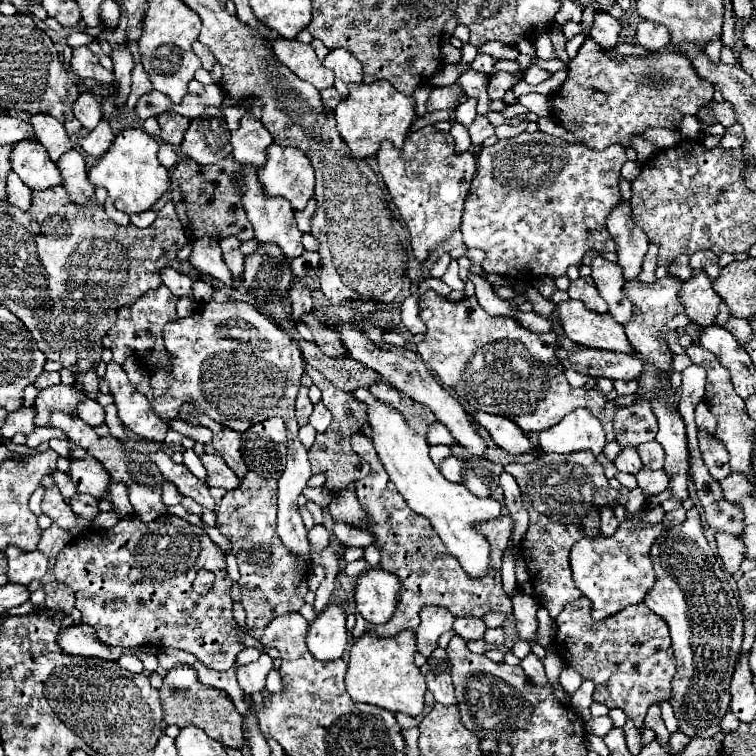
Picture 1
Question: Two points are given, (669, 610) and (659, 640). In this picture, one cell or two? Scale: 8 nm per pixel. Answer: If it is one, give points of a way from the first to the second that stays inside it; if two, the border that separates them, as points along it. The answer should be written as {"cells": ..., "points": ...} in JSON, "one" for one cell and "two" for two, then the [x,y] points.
{"cells":"two","points":[[643,602],[653,613],[662,617],[669,626],[672,656],[674,656],[676,661],[676,673],[671,681],[671,702]]}

